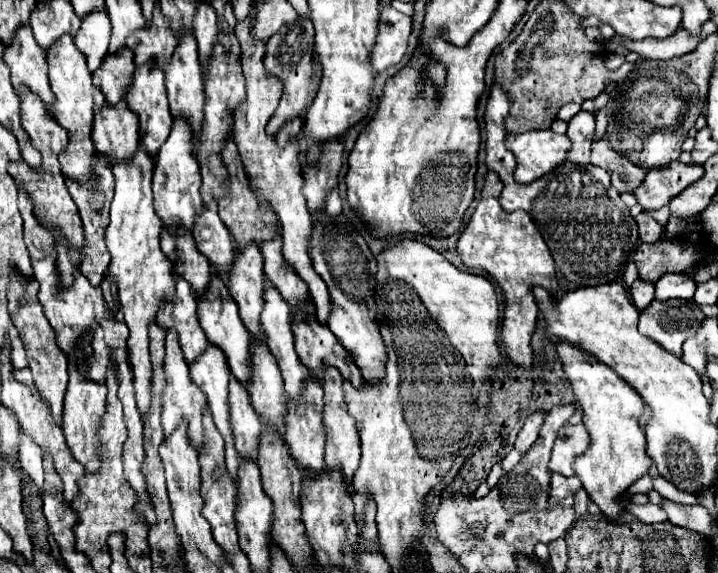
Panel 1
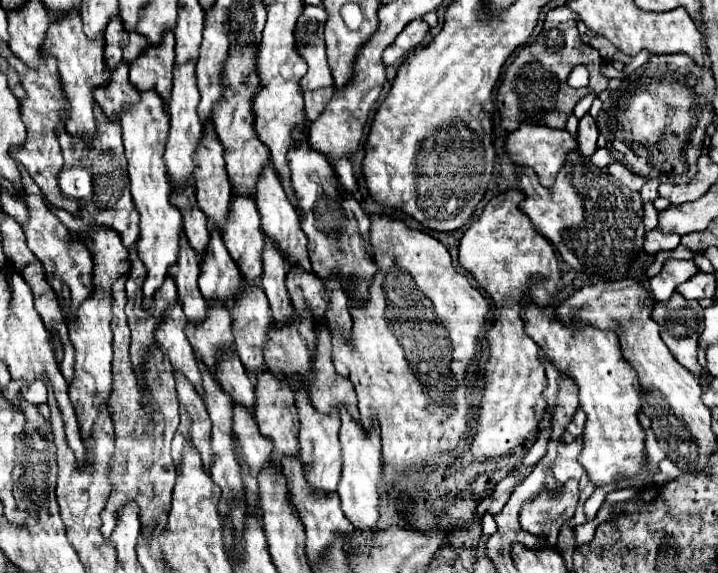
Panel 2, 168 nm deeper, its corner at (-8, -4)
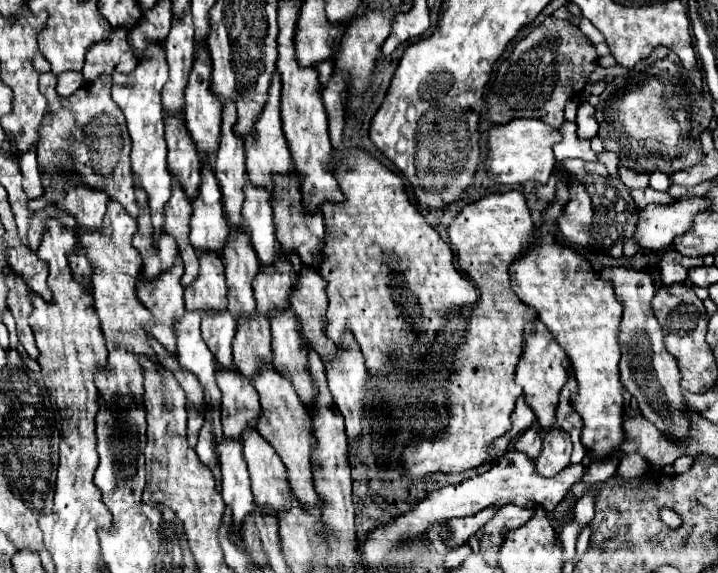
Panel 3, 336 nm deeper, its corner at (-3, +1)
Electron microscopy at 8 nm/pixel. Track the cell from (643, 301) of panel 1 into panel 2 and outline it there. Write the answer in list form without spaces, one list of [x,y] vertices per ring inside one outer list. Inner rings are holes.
[[[667,259],[661,267],[661,271],[649,279],[649,287],[651,287],[651,295],[657,301],[667,301],[673,293],[675,287],[683,281],[687,281],[689,277],[693,277],[699,271],[697,263],[693,261],[677,261],[677,259]]]

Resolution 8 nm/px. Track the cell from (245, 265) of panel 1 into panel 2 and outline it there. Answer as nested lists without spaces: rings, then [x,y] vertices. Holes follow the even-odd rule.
[[[231,197],[231,211],[227,215],[227,225],[223,225],[223,243],[247,281],[263,273],[261,253],[265,237],[255,199]]]

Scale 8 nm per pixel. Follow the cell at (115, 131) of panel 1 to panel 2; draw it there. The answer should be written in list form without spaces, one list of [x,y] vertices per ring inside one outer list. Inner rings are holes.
[[[119,63],[119,67],[115,67],[115,71],[111,75],[109,85],[97,87],[93,91],[93,97],[105,109],[107,117],[119,115],[125,103],[137,103],[139,91],[135,91],[135,87],[131,87],[129,67],[123,67],[123,63]]]

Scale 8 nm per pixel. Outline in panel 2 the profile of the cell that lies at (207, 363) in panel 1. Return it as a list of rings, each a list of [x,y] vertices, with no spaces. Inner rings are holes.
[[[209,307],[207,319],[203,319],[199,327],[191,327],[191,323],[187,323],[185,331],[188,340],[191,341],[194,354],[201,355],[209,371],[215,371],[221,345],[233,343],[231,315],[227,307]]]

